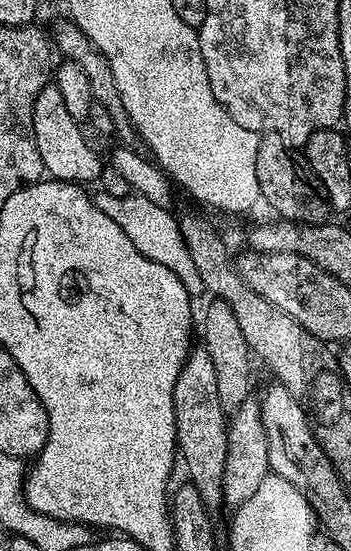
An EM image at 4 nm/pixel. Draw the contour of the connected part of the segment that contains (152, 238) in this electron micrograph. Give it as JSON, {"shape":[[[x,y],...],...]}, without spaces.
{"shape":[[[101,193],[96,196],[95,202],[98,209],[107,213],[107,217],[111,217],[111,221],[115,221],[115,225],[119,225],[119,229],[123,229],[123,233],[127,233],[127,237],[131,237],[131,245],[135,245],[135,249],[139,249],[139,253],[143,253],[143,257],[147,257],[151,261],[159,261],[159,265],[174,268],[179,281],[183,281],[190,296],[198,297],[197,295],[206,294],[203,280],[199,277],[195,262],[191,259],[181,235],[178,216],[172,215],[168,206],[160,207],[155,205],[155,201],[147,201],[133,193],[127,197],[111,197]]]}

